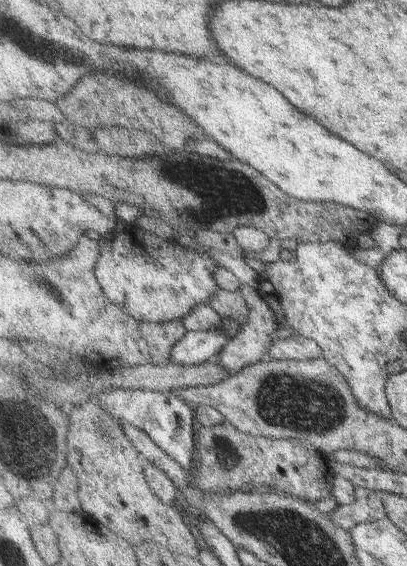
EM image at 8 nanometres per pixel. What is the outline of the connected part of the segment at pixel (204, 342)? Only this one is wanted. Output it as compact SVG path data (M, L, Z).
M223 318L222 327L212 328L210 331L189 331L176 345L172 353L171 363L182 365L202 365L214 362L229 344L234 335L243 328L241 323Z

